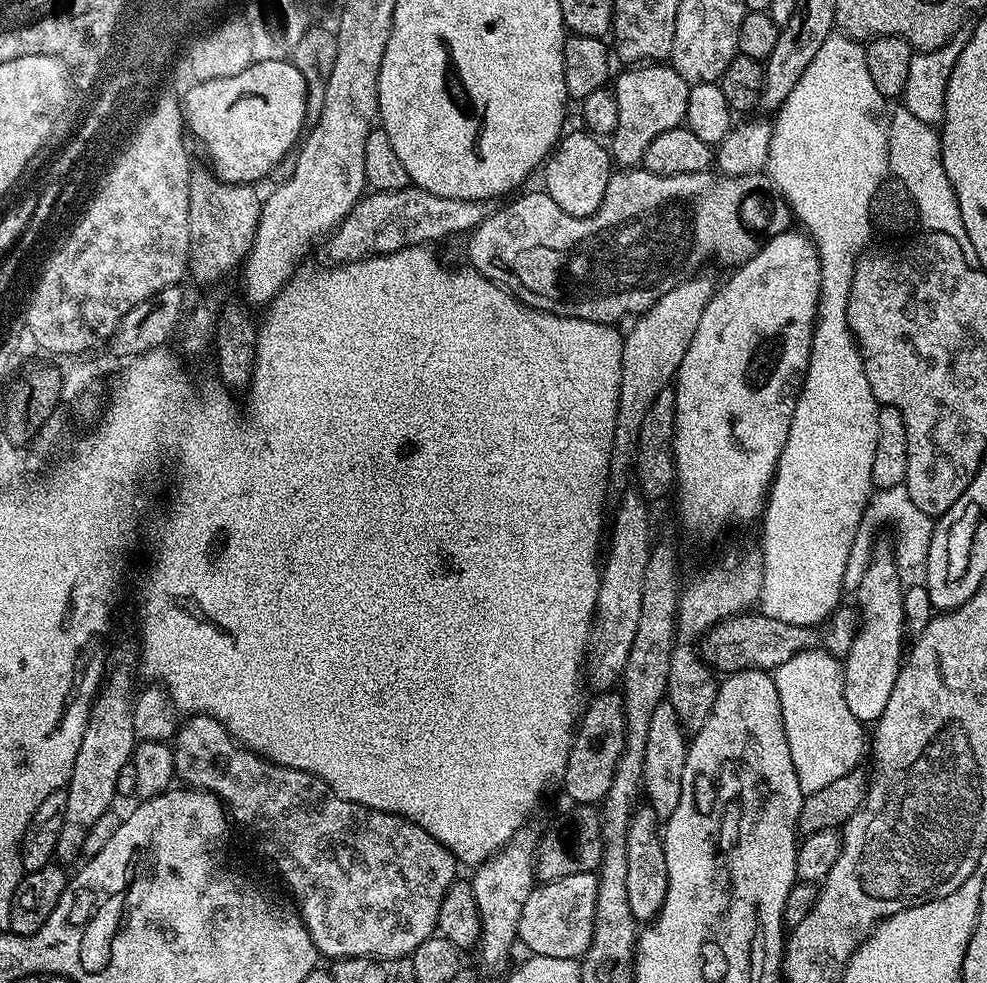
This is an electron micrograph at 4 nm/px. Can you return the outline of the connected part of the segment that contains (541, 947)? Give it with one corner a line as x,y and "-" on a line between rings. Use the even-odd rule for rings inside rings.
583,872
570,874
570,878
537,883
522,905
517,941
521,945
524,943
533,956
579,961
594,938
594,910
598,906
599,881
596,872

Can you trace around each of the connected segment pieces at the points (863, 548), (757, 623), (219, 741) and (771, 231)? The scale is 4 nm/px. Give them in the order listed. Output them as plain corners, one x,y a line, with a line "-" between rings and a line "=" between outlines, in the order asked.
903,484
893,488
882,488
873,491
872,497
868,499
868,505
864,511
862,522
858,526
858,534
854,538
854,546
850,550
850,558
846,558
846,574
844,575
845,593
855,593
860,586
860,579
864,573
864,568
872,561
874,549
872,549
872,539
876,536
876,527
883,520
889,520
892,528
896,531
896,552
894,559
896,567
901,570
907,568
919,569
928,561
930,554
930,538
934,527
933,517
922,514
918,506
914,506
907,488
=
747,612
714,625
700,641
698,651
709,666
728,664
729,673
741,668
760,668
772,672
794,654
813,647
817,643
815,632
813,627
794,626
793,623
770,618
763,612
=
192,714
185,720
188,721
185,724
183,721
177,727
172,744
176,776
179,779
184,779
181,781
189,788
199,788
201,792
208,792
211,796
217,796
229,817
235,823
237,820
256,839
257,850
276,867
277,874
284,879
285,886
292,891
292,896
296,899
294,907
300,914
300,921
306,926
316,951
321,957
329,956
329,961
332,962
342,958
358,958
359,956
377,956
378,958
403,956
408,958
411,957
412,952
419,944
426,942
426,938
430,938
437,931
438,906
442,906
442,898
446,894
446,890
458,876
458,873
456,873
458,861
451,850
442,846
442,842
438,842
430,834
426,834
426,830
422,830
422,826
410,822
405,816
395,816
389,812
367,808
358,802
344,800
322,778
318,778
309,772
276,764
273,760
264,759
263,756
253,752
251,748
246,748
243,744
238,743
213,716
=
628,166
623,170
613,171
610,182
606,186
606,198
602,198
602,206
598,206
598,210
594,210
594,214
589,216
566,214
566,210
562,210
558,206
558,202
554,202
554,198
550,198
547,192
543,190
528,192
525,196
519,196
512,198
517,198
517,200
509,199
507,201
509,204
505,208
504,205
497,207
496,212
490,214
490,218
486,218
478,227
467,233
467,263
485,276
487,280
493,280
501,288
511,290
516,299
521,300
524,304
529,304
531,308
537,308
539,312
552,312
555,316
573,316
590,322
610,325
620,322
616,320
622,319
623,316
633,315
632,317
635,317
637,314
647,312
649,308
654,306
654,302
658,302
658,298
662,298
662,294
674,290
674,286
678,286
682,281
689,279
699,269
696,267
699,264
706,263
711,256
720,264
732,264
731,266
745,264
759,250
760,245
765,240
789,231
791,224
788,223
793,223
794,220
788,203
776,191
775,186
772,185
772,179
763,171
747,172
741,176
717,174
712,170
695,172
694,174
659,176
653,172
647,172
642,166

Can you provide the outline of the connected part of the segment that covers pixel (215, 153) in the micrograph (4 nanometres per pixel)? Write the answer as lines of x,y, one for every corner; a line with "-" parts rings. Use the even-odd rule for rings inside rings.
291,59
254,62
242,74
202,80
191,86
182,97
186,128
202,140
212,159
211,171
220,179
255,185
263,176
271,177
274,166
301,143
310,81

